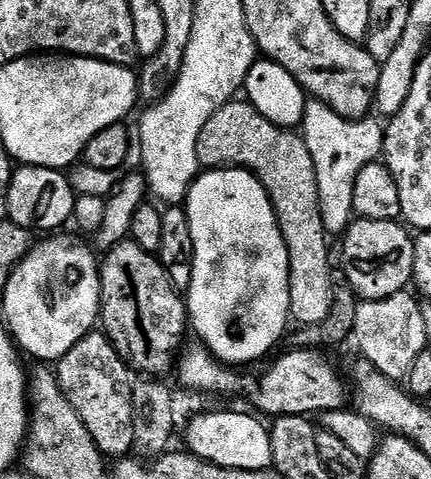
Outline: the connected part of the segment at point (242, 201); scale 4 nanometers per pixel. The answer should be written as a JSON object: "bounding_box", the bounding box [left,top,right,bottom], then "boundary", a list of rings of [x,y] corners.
{"bounding_box":[185,169,292,367],"boundary":[[[208,169],[200,172],[195,182],[191,184],[191,190],[187,192],[185,208],[189,219],[189,231],[193,231],[193,251],[195,252],[192,284],[185,290],[190,328],[199,336],[196,338],[206,345],[211,355],[224,365],[244,367],[243,365],[249,364],[250,361],[259,361],[282,339],[283,332],[285,337],[288,332],[287,321],[292,320],[289,299],[289,251],[285,247],[285,239],[281,235],[281,227],[277,223],[277,215],[275,208],[271,206],[269,195],[261,182],[248,169]]]}

